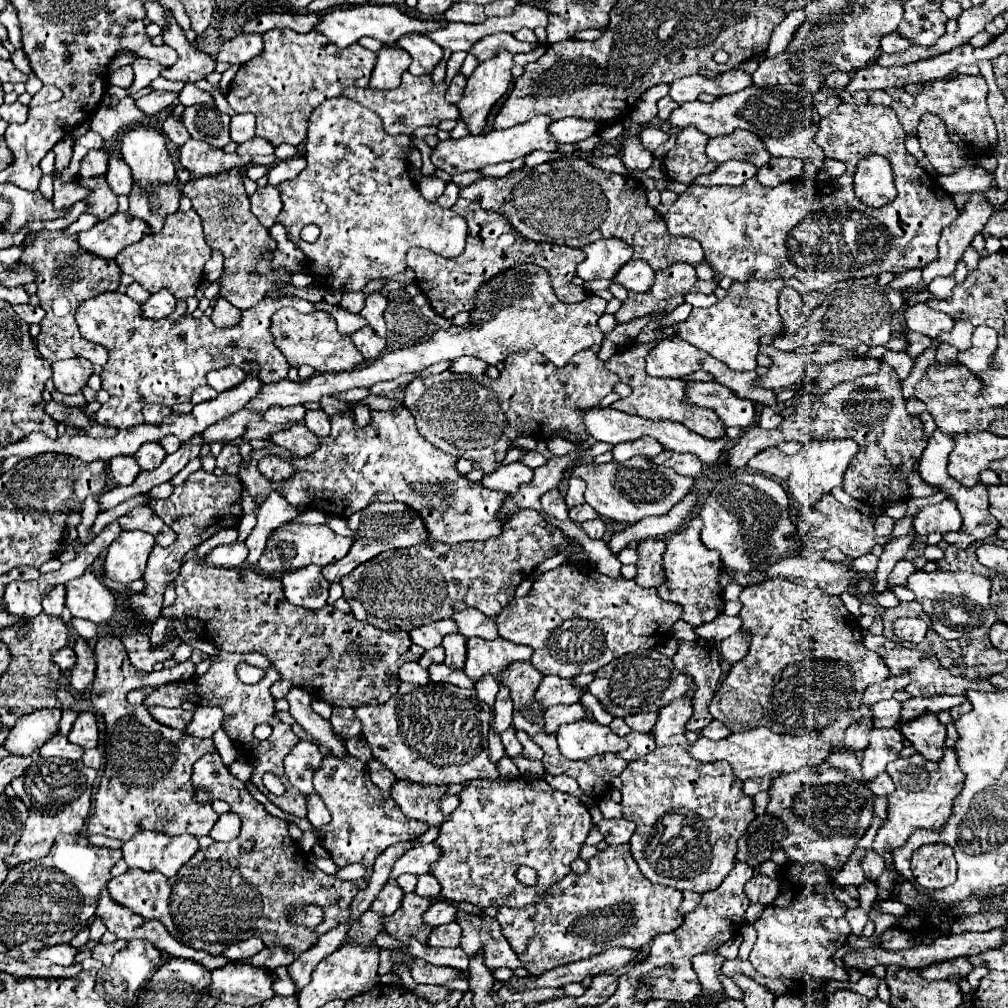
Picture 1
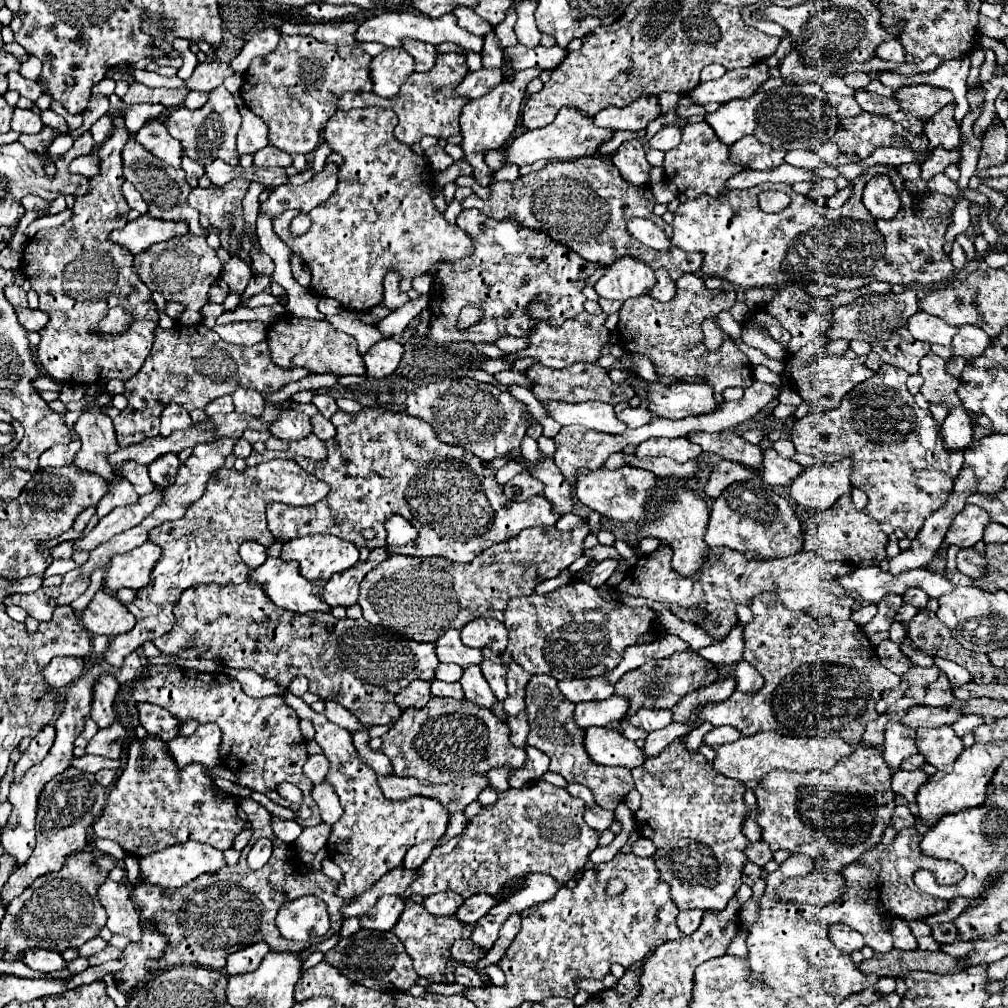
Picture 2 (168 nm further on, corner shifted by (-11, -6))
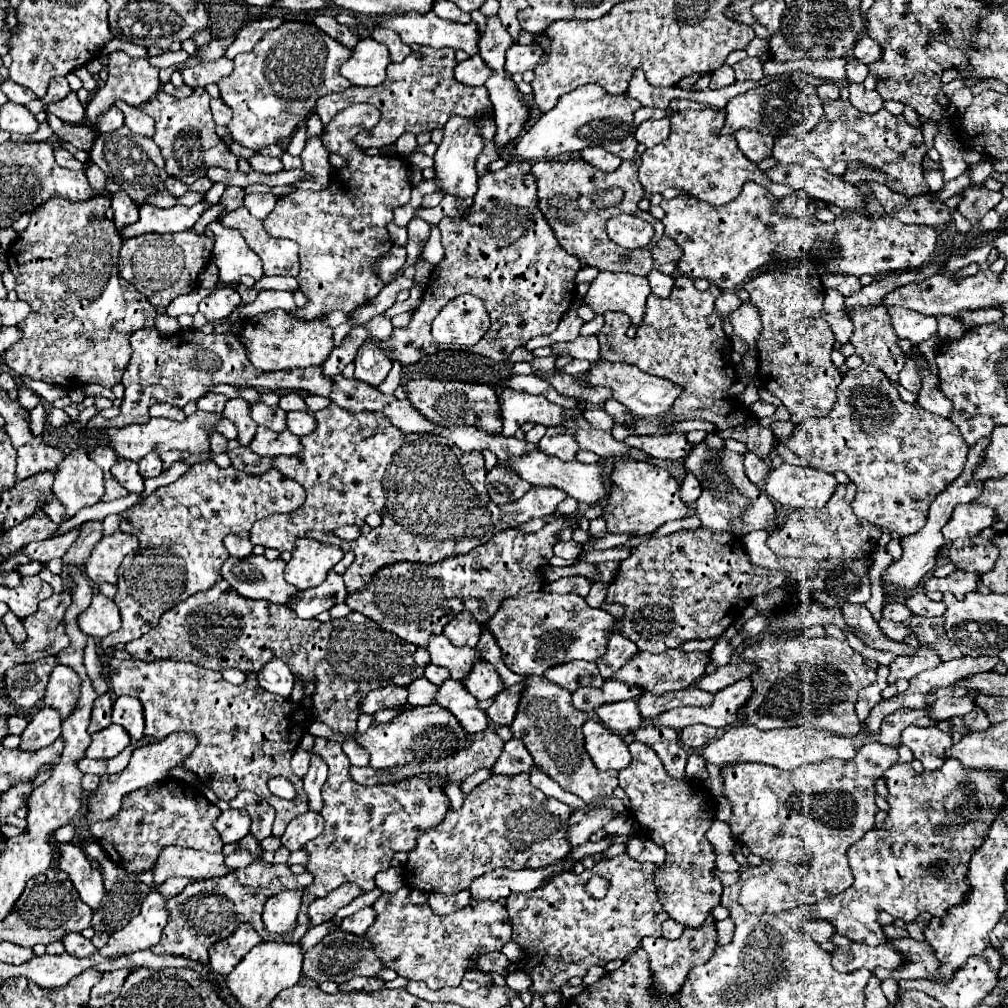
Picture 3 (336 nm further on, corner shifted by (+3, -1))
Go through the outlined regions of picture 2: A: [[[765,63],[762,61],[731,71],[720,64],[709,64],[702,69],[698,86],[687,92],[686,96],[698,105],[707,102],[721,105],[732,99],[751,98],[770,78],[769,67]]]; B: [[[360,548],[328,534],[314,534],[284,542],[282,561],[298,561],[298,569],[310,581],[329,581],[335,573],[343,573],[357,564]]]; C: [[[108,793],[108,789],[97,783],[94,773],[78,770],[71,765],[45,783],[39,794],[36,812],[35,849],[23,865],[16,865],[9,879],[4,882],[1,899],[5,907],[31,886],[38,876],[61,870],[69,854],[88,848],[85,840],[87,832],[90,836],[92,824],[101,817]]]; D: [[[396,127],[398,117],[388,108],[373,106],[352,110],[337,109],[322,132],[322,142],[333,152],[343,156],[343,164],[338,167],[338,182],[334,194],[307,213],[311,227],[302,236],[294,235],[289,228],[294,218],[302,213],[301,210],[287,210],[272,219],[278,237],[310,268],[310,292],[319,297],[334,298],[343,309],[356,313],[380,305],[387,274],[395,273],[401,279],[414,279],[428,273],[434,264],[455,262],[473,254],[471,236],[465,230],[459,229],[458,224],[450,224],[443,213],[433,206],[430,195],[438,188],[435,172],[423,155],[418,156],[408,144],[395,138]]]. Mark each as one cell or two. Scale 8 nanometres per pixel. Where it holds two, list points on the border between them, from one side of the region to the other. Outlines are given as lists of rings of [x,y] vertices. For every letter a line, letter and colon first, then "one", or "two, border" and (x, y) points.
A: two, border (727, 71), (717, 79), (700, 82)
B: one
C: one
D: one

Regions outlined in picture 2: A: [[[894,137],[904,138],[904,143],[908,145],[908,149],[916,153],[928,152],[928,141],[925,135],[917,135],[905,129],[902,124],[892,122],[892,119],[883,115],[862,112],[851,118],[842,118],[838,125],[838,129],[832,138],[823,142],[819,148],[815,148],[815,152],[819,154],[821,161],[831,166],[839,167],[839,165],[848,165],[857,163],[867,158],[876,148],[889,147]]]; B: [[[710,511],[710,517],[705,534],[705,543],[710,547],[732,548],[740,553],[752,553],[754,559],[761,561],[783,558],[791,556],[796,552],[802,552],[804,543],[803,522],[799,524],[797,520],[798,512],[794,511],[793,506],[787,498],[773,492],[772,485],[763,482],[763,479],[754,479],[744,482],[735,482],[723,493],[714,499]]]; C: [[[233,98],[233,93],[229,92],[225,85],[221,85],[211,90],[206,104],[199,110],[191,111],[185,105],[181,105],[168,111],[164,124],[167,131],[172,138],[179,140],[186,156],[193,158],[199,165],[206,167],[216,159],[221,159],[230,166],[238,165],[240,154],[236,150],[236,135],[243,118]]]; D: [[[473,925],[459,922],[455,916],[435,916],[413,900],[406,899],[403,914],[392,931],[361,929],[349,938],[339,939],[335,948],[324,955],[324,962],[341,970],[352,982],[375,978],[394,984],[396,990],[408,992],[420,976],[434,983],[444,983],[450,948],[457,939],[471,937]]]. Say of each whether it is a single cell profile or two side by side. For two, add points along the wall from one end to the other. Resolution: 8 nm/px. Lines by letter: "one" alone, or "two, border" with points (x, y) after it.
A: one
B: one
C: one
D: two, border (392, 931), (411, 958), (414, 970), (419, 977)

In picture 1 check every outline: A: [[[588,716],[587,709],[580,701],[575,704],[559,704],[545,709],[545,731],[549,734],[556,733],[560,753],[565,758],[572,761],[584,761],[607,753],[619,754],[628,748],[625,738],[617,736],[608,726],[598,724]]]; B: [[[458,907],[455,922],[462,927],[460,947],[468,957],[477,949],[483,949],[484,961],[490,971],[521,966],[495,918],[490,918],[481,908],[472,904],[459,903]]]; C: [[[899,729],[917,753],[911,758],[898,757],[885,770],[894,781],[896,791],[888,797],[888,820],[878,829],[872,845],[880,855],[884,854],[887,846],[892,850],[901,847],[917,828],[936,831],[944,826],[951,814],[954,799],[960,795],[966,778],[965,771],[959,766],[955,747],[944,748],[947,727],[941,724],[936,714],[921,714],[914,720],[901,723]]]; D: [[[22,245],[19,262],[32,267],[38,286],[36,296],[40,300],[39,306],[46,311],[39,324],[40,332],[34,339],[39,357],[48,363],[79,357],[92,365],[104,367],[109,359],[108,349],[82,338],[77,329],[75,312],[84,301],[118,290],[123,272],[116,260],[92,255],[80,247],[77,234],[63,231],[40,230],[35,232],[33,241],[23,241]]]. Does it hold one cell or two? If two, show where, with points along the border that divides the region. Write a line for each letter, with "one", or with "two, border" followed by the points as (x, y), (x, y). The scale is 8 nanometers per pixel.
A: two, border (588, 717), (564, 723), (556, 732)
B: one
C: two, border (945, 748), (938, 761), (932, 761), (919, 752), (917, 753)
D: one

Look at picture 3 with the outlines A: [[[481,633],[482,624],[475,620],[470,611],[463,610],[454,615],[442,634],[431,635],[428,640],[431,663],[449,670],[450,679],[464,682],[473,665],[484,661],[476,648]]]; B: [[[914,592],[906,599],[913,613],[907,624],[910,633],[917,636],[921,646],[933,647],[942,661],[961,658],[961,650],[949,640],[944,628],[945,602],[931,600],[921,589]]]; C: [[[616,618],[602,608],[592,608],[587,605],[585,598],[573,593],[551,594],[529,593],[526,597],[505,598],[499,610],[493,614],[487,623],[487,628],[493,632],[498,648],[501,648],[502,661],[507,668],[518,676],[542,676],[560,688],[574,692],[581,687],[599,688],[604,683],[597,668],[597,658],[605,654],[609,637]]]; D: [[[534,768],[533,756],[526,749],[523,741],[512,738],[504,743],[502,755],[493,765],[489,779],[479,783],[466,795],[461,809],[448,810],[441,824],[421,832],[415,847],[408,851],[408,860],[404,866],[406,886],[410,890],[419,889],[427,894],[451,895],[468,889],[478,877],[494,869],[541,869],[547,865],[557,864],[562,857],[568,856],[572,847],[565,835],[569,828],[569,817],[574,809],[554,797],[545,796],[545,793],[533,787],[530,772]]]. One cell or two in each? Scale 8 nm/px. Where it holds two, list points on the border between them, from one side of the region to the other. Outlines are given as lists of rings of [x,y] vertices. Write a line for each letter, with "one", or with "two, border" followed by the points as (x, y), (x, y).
A: two, border (441, 634), (444, 634), (455, 645), (466, 645), (475, 648)
B: two, border (913, 615), (928, 616), (943, 616)
C: two, border (595, 662), (578, 659), (568, 660), (547, 668), (543, 676)
D: two, border (529, 773), (519, 772), (511, 775), (502, 773), (492, 774)

